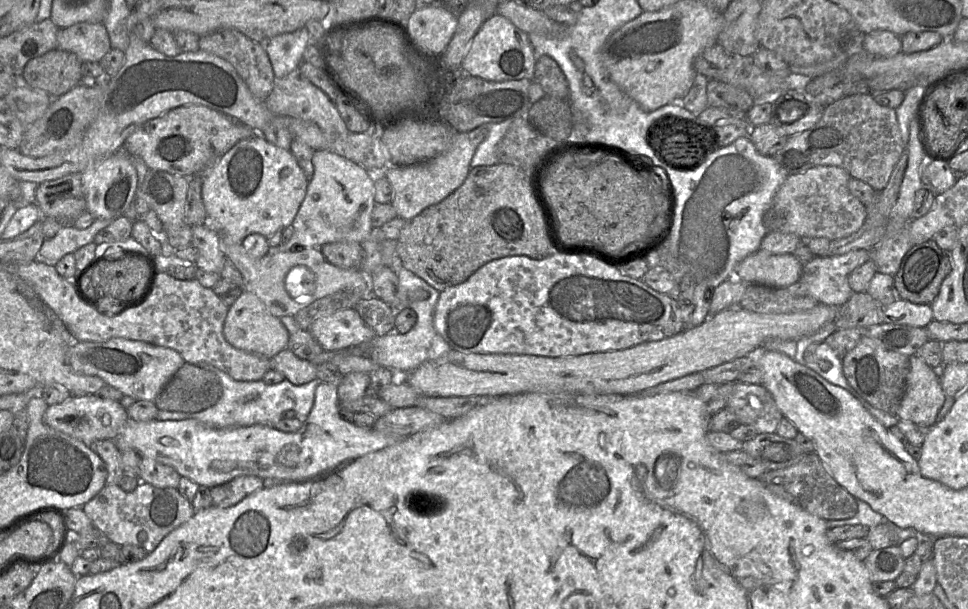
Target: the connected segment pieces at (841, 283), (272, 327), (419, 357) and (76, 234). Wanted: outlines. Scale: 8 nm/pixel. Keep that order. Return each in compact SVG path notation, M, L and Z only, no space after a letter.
M853 250L837 256L814 256L803 267L801 278L808 286L809 295L819 303L840 306L848 301L853 294L849 285L850 273L866 261L870 260L869 250Z
M246 289L229 308L223 333L233 347L267 358L271 358L287 348L289 340L289 333L280 319L268 311L256 294Z
M404 267L398 271L398 279L405 290L423 289L428 292L429 296L423 301L414 301L410 304L410 309L416 314L416 323L408 332L403 334L390 332L382 336L375 336L368 343L369 355L367 357L374 360L379 366L387 367L400 374L406 374L414 371L425 362L442 358L451 351L451 347L436 332L433 325L434 310L440 292Z
M96 219L85 229L62 226L54 237L43 241L35 261L55 266L66 254L73 254L79 248L93 243L96 234L113 221L114 219Z

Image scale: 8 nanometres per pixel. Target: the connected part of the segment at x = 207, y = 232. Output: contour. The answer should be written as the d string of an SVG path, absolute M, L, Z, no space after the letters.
M205 225L193 226L191 244L197 249L195 264L199 269L216 274L223 270L227 259L222 252L219 235L215 231Z

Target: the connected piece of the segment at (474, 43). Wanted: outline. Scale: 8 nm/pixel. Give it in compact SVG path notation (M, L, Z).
M497 13L489 17L474 35L460 71L488 81L533 80L537 54L529 34L517 28L509 19Z

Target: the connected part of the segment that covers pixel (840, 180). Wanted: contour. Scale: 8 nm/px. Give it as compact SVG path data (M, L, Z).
M816 166L788 176L763 216L765 228L768 232L795 234L803 241L816 237L834 241L855 233L862 227L867 210L849 192L847 184L850 178L846 170L836 166Z

